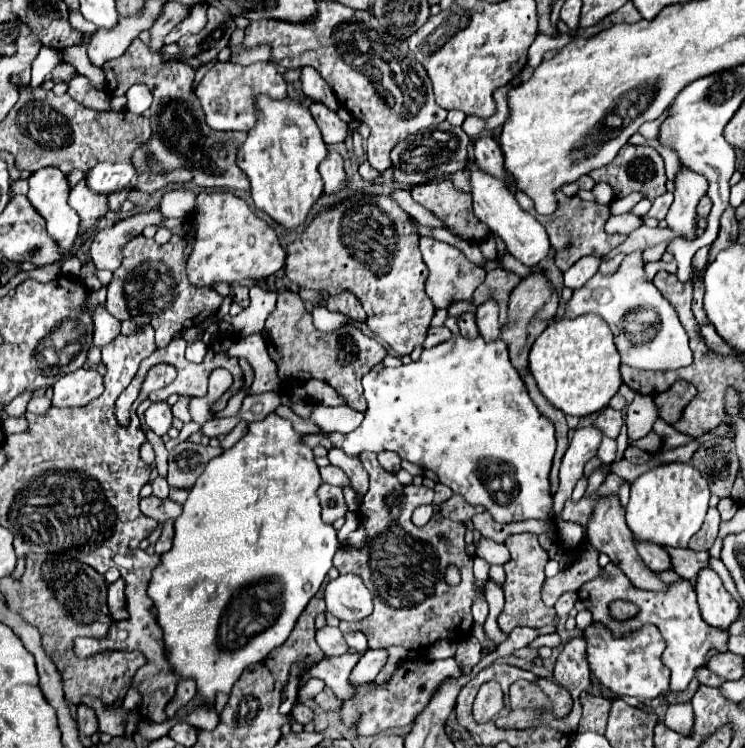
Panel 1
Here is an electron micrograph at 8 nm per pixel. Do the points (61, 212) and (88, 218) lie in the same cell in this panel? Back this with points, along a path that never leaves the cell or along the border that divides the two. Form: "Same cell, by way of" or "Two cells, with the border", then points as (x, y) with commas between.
Two cells, with the border (71, 187), (68, 204), (80, 217), (77, 241), (75, 241), (73, 249), (70, 251), (70, 254), (76, 257)

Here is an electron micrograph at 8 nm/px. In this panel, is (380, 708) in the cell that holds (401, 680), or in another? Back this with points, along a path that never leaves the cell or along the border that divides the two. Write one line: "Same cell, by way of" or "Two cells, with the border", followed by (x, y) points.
Same cell, by way of (398, 700)

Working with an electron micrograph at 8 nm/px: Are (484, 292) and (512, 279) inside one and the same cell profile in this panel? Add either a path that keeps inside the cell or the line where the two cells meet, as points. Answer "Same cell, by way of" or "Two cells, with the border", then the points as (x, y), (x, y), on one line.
Same cell, by way of (499, 285)

